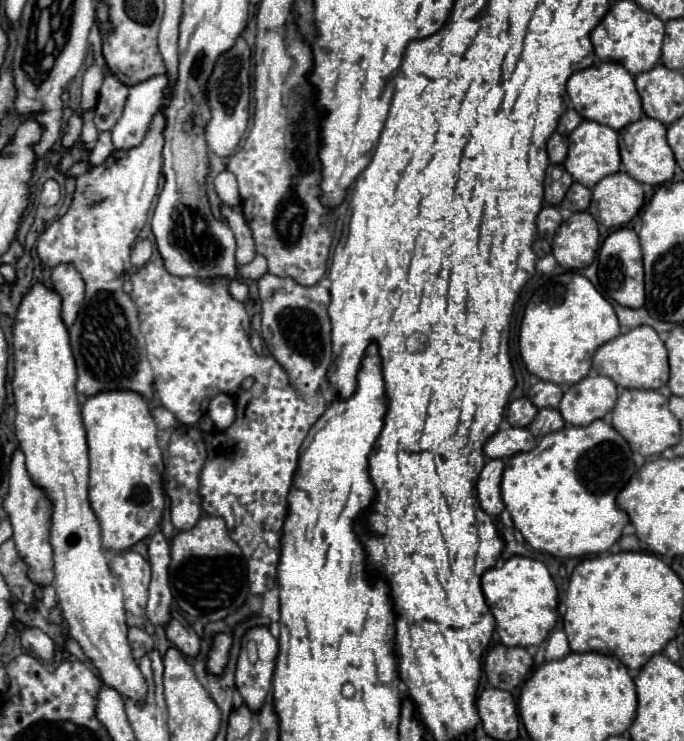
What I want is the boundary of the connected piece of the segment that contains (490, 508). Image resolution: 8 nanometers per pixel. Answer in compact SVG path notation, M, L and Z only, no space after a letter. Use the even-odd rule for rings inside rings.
M491 459L485 463L477 481L479 505L491 517L501 515L501 511L505 509L505 503L501 499L501 477L503 477L503 461Z

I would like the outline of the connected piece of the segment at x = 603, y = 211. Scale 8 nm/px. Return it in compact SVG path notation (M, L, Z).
M625 171L603 177L592 189L588 212L605 227L621 227L629 223L643 207L643 183Z

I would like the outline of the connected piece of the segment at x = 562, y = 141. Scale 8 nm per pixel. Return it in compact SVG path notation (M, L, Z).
M555 131L547 141L547 153L549 153L549 161L553 165L561 165L567 155L567 137Z

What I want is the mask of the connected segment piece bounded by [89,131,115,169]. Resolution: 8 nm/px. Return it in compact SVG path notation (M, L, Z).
M109 131L99 133L99 139L97 139L97 143L95 143L95 149L93 149L91 157L89 157L89 169L101 165L113 151L115 151L115 147L113 147L113 143L111 143L111 133L109 133Z

